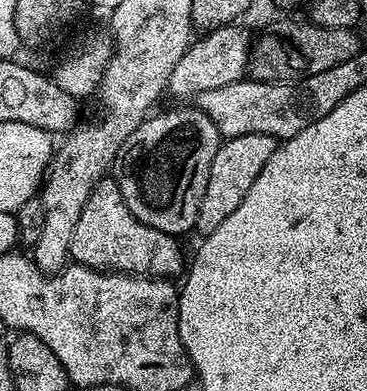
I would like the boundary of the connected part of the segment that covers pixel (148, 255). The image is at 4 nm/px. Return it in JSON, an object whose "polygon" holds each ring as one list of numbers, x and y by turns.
{"polygon":[[106,177,95,185,95,189,91,189,91,197,87,197,83,213,79,213,75,234,71,236,69,258,74,264,93,271,173,279,187,267,187,255,181,252,177,243,180,242,174,236,151,229,151,225,143,225,143,221,127,209,116,178]]}

